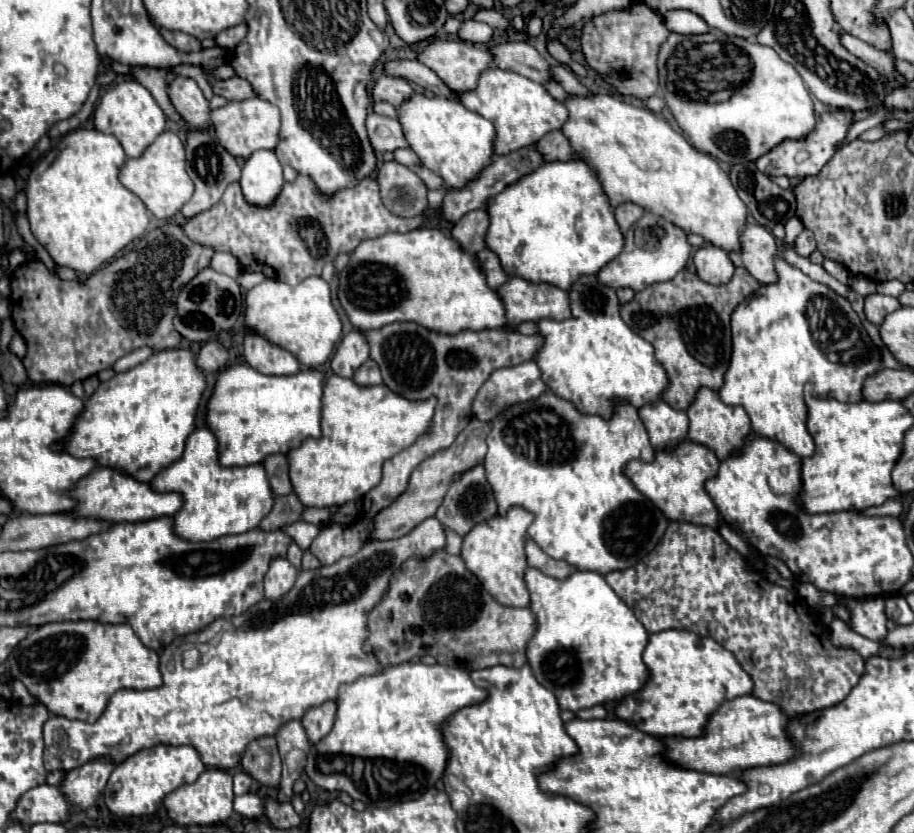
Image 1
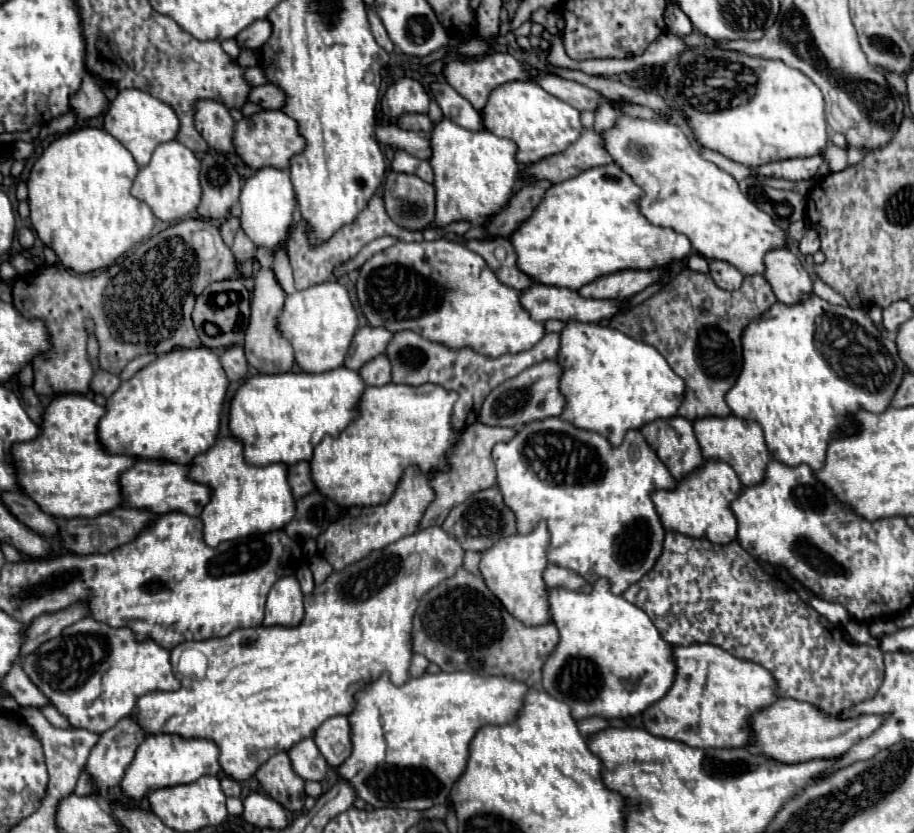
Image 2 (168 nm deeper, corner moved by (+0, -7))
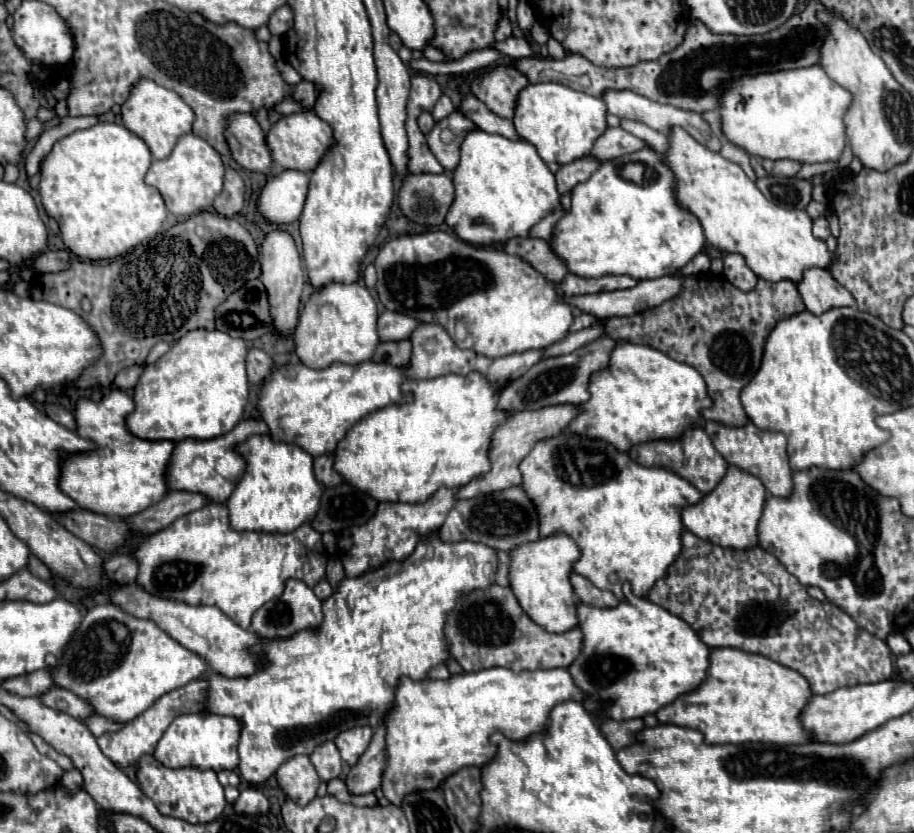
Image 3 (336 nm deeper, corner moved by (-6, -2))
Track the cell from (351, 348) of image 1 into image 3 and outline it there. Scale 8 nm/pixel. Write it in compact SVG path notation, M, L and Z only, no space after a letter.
M389 310L383 312L377 322L381 342L387 342L387 340L397 342L397 340L409 338L417 326L419 326L419 320L415 320L411 316L403 316L399 312L389 312Z

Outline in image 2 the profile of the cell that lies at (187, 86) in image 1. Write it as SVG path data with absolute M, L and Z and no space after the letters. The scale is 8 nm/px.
M197 101L195 107L195 129L203 135L203 139L217 151L233 151L233 125L229 111L225 105L217 101Z

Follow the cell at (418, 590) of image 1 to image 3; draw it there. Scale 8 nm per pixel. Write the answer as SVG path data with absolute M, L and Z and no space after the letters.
M489 586L475 590L459 598L457 608L451 610L445 626L447 642L451 644L451 656L465 672L477 672L493 666L519 670L539 668L569 668L571 660L583 650L583 632L573 628L563 634L551 634L535 624L519 606L511 588Z

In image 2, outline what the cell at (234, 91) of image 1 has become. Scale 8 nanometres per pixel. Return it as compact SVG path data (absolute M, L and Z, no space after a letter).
M267 83L267 85L253 87L249 93L249 101L257 103L263 109L281 109L285 103L285 95L279 87Z

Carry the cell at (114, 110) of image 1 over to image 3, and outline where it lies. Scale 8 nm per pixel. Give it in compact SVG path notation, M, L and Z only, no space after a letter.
M139 80L131 90L129 100L121 106L121 118L123 118L123 124L131 132L135 132L139 138L145 140L151 154L157 160L161 160L161 158L167 158L171 154L171 150L175 148L175 144L181 136L191 132L195 114L181 100L181 96L177 92L163 88L163 86L155 84L153 80Z

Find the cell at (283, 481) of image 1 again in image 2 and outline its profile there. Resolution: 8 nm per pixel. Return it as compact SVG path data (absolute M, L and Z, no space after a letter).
M301 461L289 467L289 485L293 485L293 497L301 499L305 495L309 495L315 487L309 475L309 463Z

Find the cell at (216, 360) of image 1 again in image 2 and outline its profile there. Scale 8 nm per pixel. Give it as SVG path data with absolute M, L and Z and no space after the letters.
M235 345L235 347L229 347L229 349L221 351L219 361L221 361L221 367L225 369L229 381L239 381L241 377L245 377L245 373L247 373L247 359L245 359L243 347Z

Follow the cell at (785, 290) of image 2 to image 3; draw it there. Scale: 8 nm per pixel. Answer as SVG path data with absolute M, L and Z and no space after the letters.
M807 270L803 280L797 284L797 290L807 306L807 310L815 316L839 308L839 306L855 306L855 298L847 292L827 270Z

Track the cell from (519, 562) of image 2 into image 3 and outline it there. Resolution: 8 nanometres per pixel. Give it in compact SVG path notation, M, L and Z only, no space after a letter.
M553 534L511 550L511 588L529 618L547 632L559 634L579 626L577 598L571 586L573 564L579 560L579 556L581 552L577 544L565 534Z

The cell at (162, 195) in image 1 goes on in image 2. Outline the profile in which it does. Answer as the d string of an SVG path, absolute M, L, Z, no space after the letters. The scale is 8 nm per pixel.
M179 141L161 143L153 153L151 163L139 169L139 173L133 181L131 193L139 201L147 203L159 221L175 223L179 219L185 219L189 213L193 213L197 209L197 205L201 201L197 157L193 155L191 149L187 149Z

